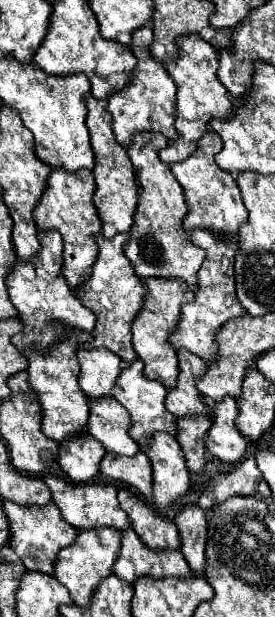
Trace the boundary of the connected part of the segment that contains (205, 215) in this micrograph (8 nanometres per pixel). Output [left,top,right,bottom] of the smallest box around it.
[171,130,247,236]

